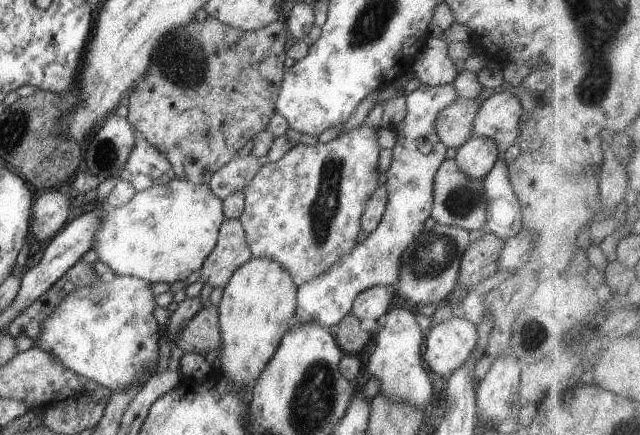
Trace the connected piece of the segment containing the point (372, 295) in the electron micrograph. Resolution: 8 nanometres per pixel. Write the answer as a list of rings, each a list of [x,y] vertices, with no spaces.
[[[373,286],[354,299],[351,313],[358,320],[378,320],[392,307],[394,291],[388,286]]]

